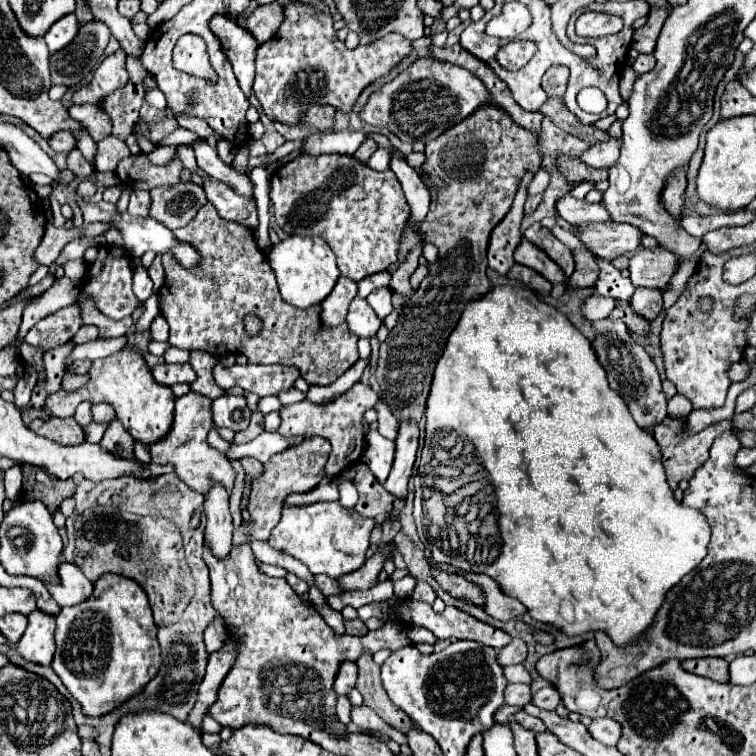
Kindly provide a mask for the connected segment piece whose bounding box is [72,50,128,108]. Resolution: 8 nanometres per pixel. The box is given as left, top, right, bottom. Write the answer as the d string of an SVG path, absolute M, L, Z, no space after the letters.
M116 50L110 56L104 58L104 62L96 68L94 78L78 88L72 94L72 102L82 106L82 104L90 104L96 108L104 108L104 98L118 90L124 88L128 82L128 70L126 70L126 52L124 50Z

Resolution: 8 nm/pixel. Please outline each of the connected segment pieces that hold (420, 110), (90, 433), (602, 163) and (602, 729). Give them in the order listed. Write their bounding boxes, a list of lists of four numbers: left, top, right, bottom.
[[360,58,492,144],[84,422,108,442],[582,138,622,168],[588,718,622,746]]

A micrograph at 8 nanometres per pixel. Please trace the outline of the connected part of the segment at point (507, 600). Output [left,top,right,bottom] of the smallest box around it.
[466,574,526,620]

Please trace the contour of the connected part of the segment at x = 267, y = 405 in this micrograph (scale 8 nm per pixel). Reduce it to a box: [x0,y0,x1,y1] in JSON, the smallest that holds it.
[256,398,280,414]

